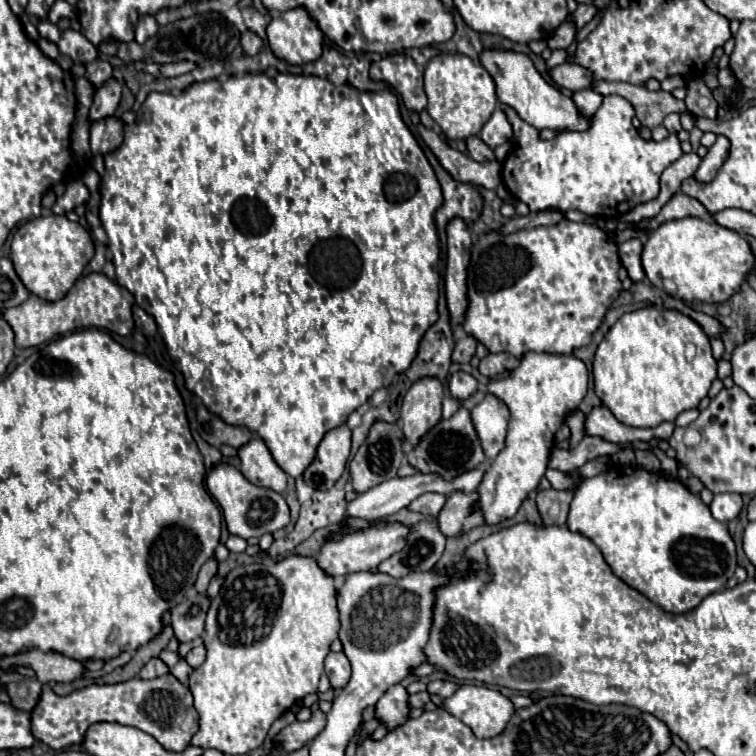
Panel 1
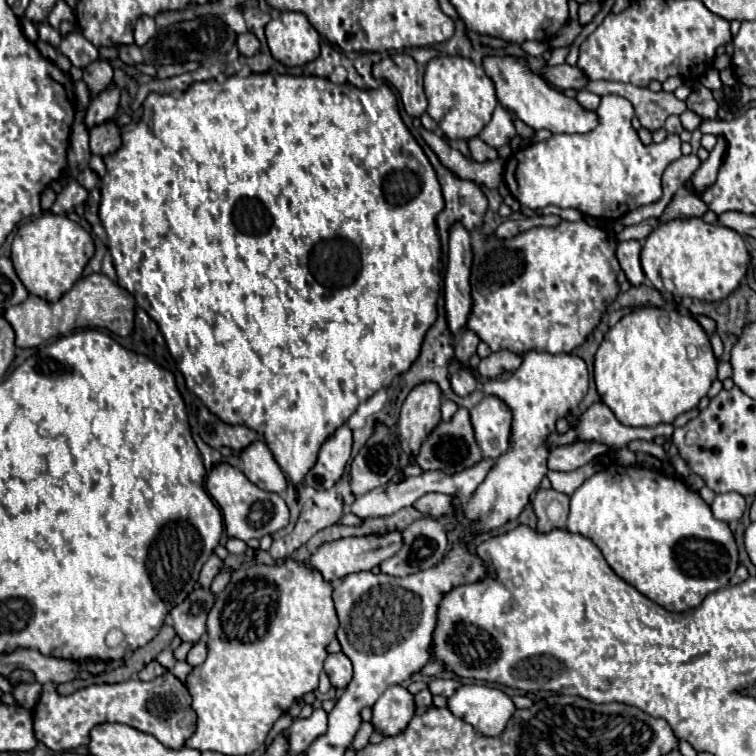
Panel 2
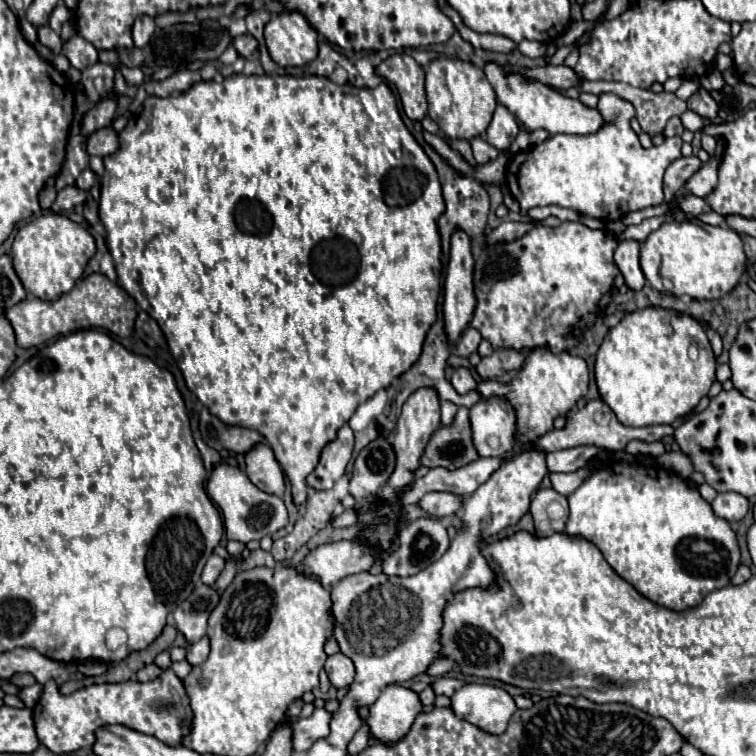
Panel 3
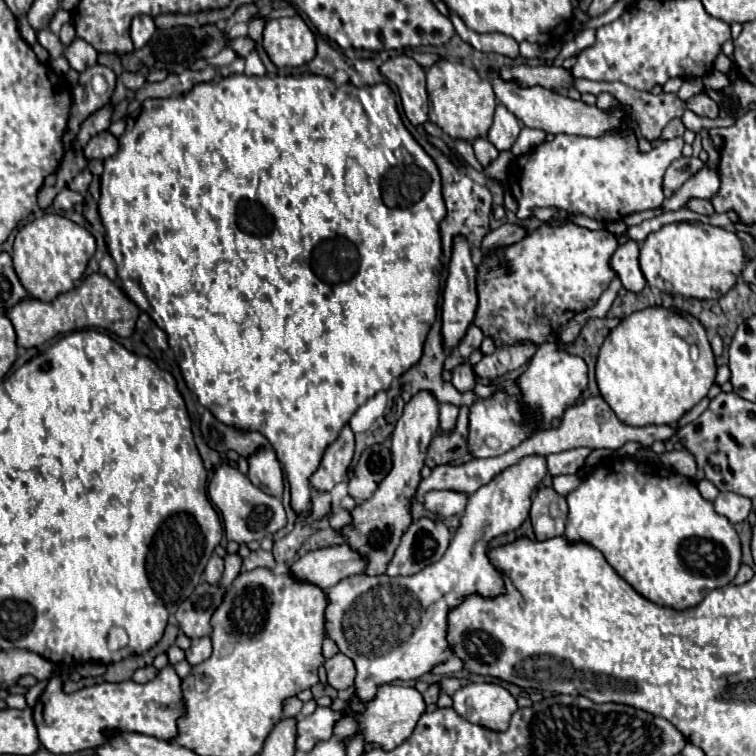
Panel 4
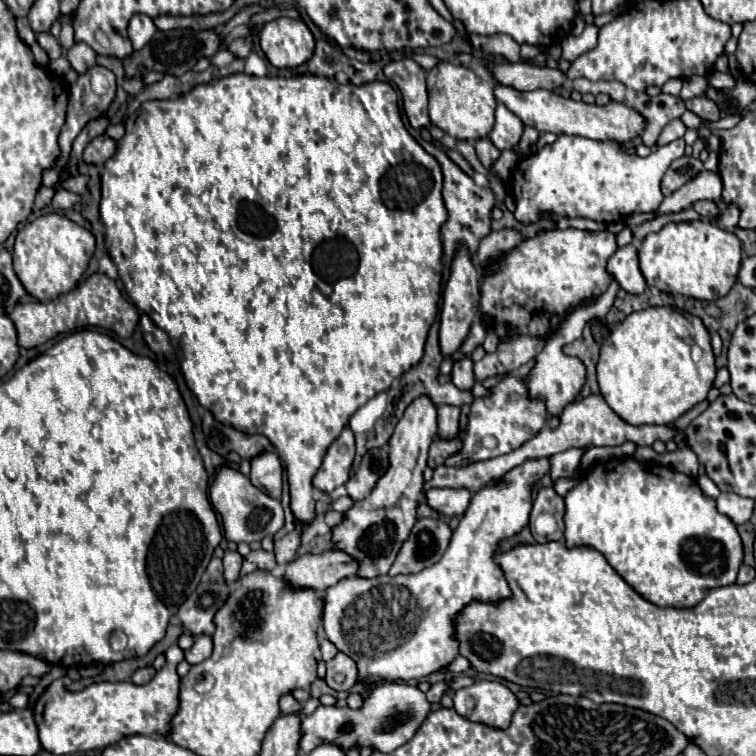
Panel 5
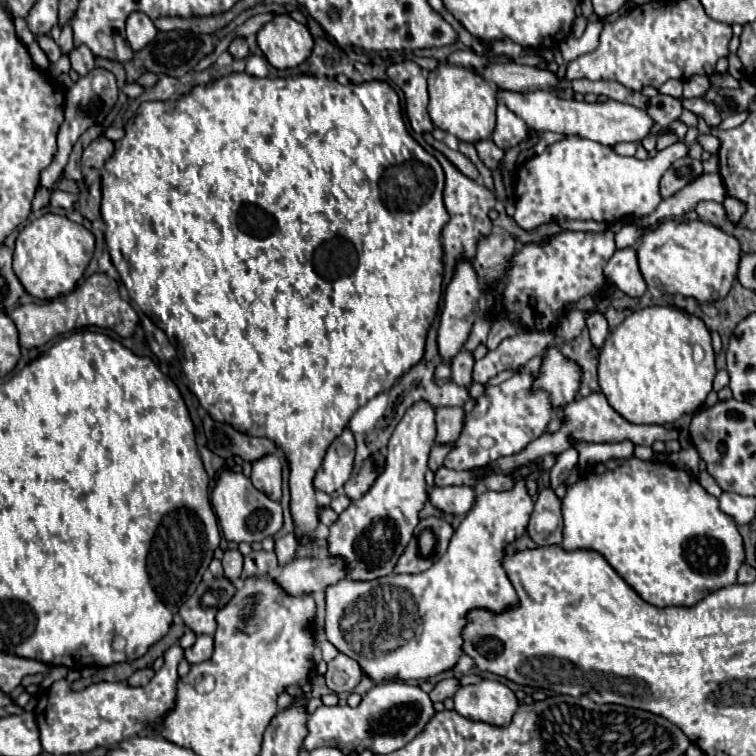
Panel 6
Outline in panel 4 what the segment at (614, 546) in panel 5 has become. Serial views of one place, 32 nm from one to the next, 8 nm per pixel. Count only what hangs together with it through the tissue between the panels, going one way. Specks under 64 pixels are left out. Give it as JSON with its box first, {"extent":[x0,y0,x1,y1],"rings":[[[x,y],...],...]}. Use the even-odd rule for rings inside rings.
{"extent":[566,460,740,608],"rings":[[[614,460],[594,468],[582,484],[566,496],[570,512],[566,538],[588,542],[598,548],[606,562],[644,598],[666,608],[692,608],[704,600],[712,588],[728,586],[740,568],[740,540],[724,516],[716,514],[712,502],[704,500],[698,488],[684,476],[658,466],[642,466],[634,460]]]}

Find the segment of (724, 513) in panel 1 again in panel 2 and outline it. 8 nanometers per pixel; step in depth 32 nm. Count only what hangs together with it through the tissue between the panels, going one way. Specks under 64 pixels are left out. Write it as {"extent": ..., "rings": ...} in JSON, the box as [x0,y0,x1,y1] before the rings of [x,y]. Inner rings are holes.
{"extent":[710,492,746,522],"rings":[[[726,492],[726,494],[716,494],[710,508],[714,518],[722,522],[732,522],[744,514],[746,502],[744,502],[744,496],[740,496],[738,492]]]}

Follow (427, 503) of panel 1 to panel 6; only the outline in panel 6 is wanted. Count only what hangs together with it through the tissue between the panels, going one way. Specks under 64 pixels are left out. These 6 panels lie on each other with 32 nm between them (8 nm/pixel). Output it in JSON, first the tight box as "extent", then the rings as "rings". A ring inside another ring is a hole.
{"extent":[428,486,476,514],"rings":[[[446,486],[446,488],[430,488],[428,500],[432,506],[442,510],[444,514],[466,514],[476,498],[476,490],[470,486]]]}

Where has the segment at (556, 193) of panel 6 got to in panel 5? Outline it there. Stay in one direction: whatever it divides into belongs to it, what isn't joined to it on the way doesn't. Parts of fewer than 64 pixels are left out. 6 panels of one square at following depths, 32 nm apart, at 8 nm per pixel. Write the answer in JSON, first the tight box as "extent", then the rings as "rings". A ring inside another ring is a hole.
{"extent":[512,136,686,224],"rings":[[[558,136],[556,142],[546,144],[542,150],[520,158],[516,170],[512,170],[512,194],[516,200],[514,216],[522,224],[536,222],[540,212],[552,212],[556,216],[566,216],[566,218],[582,216],[600,222],[618,222],[630,214],[654,212],[658,210],[664,198],[660,190],[662,176],[676,158],[684,156],[684,146],[686,146],[684,140],[678,138],[670,144],[654,148],[648,156],[642,158],[638,154],[624,152],[622,142],[616,140],[588,140],[582,136]]]}

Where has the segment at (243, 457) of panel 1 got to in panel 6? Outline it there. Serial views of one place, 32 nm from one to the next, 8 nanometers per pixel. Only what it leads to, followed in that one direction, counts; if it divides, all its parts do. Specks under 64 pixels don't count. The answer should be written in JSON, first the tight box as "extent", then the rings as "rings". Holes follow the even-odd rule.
{"extent":[252,454,282,500],"rings":[[[276,454],[262,456],[260,460],[252,462],[252,484],[270,496],[272,500],[280,500],[282,496],[282,464]]]}

